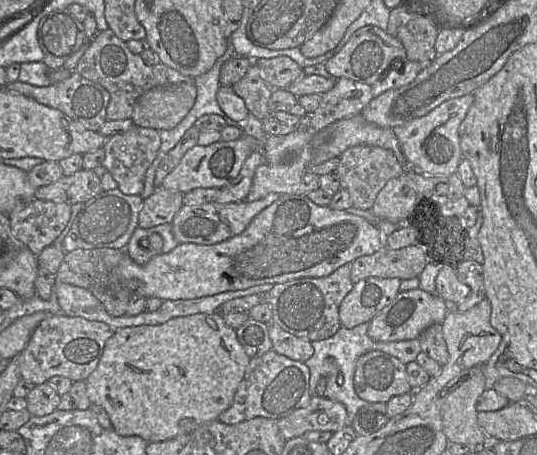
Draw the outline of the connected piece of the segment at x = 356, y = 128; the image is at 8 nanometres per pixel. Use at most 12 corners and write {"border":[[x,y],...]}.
{"border":[[361,114],[336,121],[314,134],[306,174],[357,145],[390,150],[412,168],[391,128]]}

